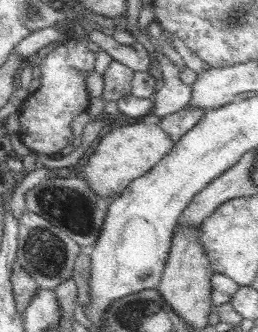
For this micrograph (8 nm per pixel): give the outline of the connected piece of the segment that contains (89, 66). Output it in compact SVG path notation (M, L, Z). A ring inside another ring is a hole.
M68 40L53 49L38 64L41 71L41 84L21 103L19 111L19 134L21 143L35 155L48 155L60 152L71 145L74 135L71 129L73 118L88 111L89 97L86 81L87 74L95 71L96 53L90 51L87 42Z

